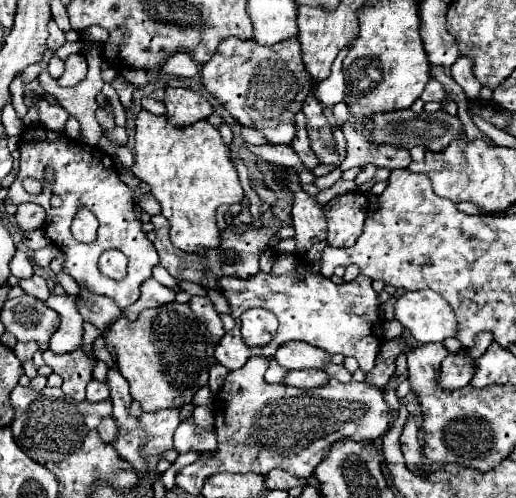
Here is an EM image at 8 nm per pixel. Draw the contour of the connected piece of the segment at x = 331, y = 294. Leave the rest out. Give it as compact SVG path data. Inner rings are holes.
M283 255L277 257L273 263L271 273L257 273L249 279L237 279L237 277L223 277L219 285L223 287L223 295L227 297L233 319L235 319L235 333L225 333L225 337L219 341L215 349L217 361L227 367L229 371L239 369L247 361L247 353L273 357L279 345L285 341L305 341L313 347L319 347L327 353L341 353L341 355L353 355L359 361L359 367L367 373L375 365L375 357L379 351L379 345L383 341L383 329L381 329L380 309L381 301L375 289L371 287L371 279L365 275L359 275L351 283L335 284L331 279L321 274L309 274L303 262L299 262L297 255ZM251 307L263 307L275 313L279 319L279 333L271 339L271 343L251 349L245 345L239 323L241 313Z

